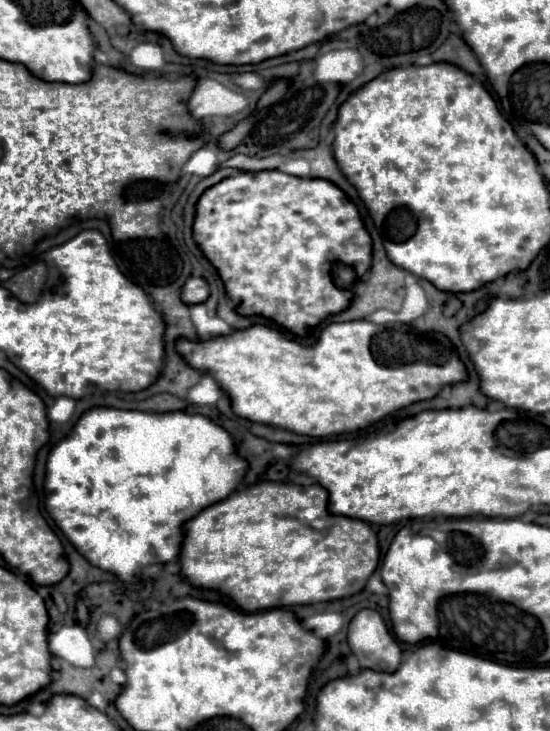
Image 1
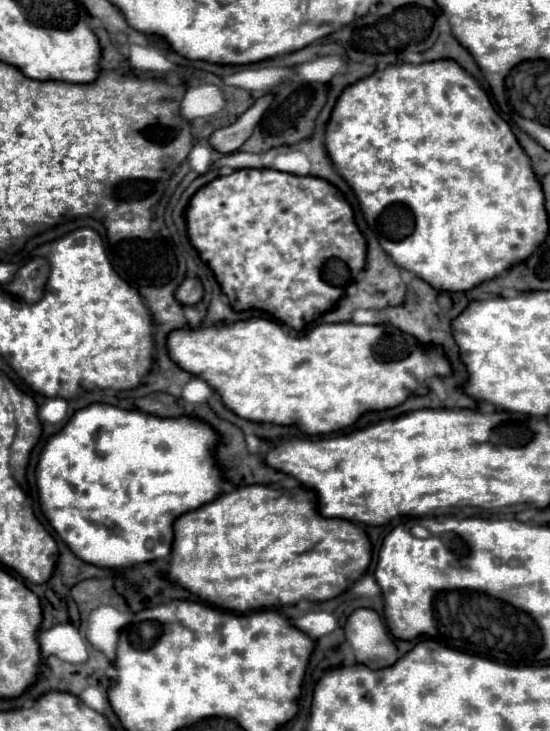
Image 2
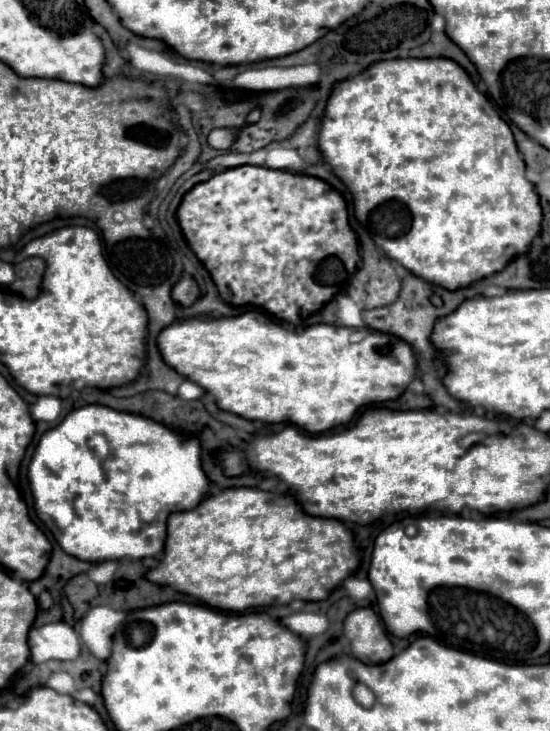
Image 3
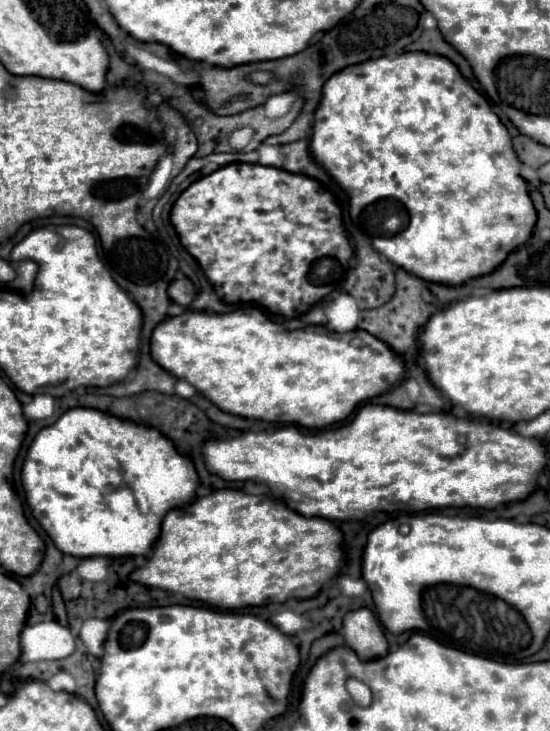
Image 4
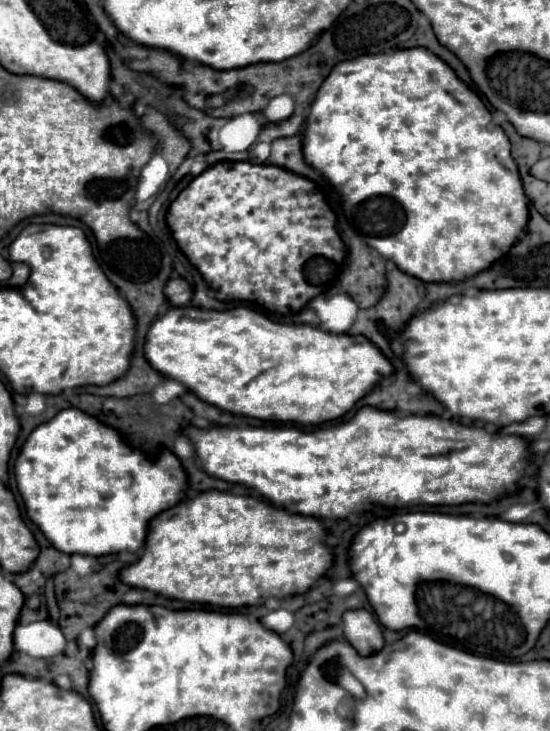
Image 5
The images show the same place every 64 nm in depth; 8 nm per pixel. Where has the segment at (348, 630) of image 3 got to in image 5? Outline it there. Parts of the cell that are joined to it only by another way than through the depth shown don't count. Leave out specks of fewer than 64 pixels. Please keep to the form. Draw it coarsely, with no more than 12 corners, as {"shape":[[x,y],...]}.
{"shape":[[368,610],[344,612],[344,638],[362,654],[384,646]]}

